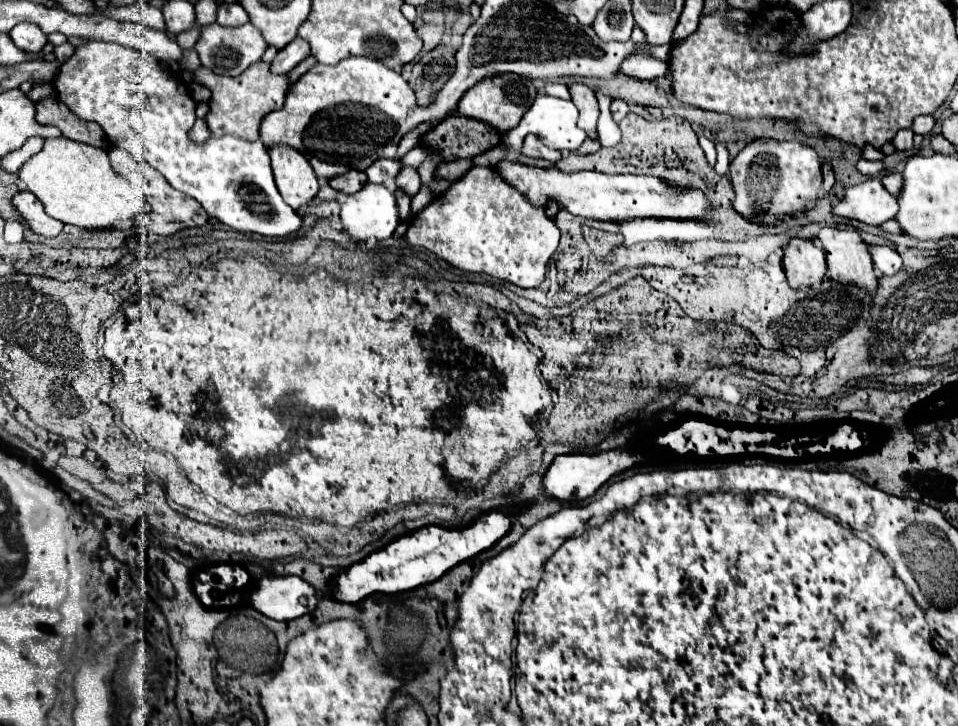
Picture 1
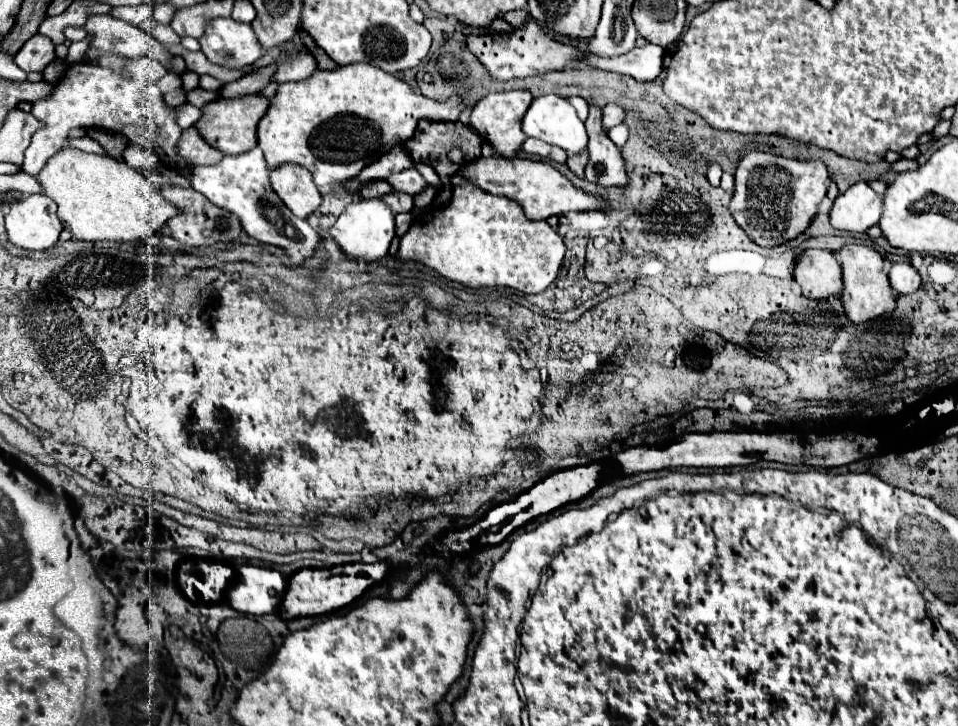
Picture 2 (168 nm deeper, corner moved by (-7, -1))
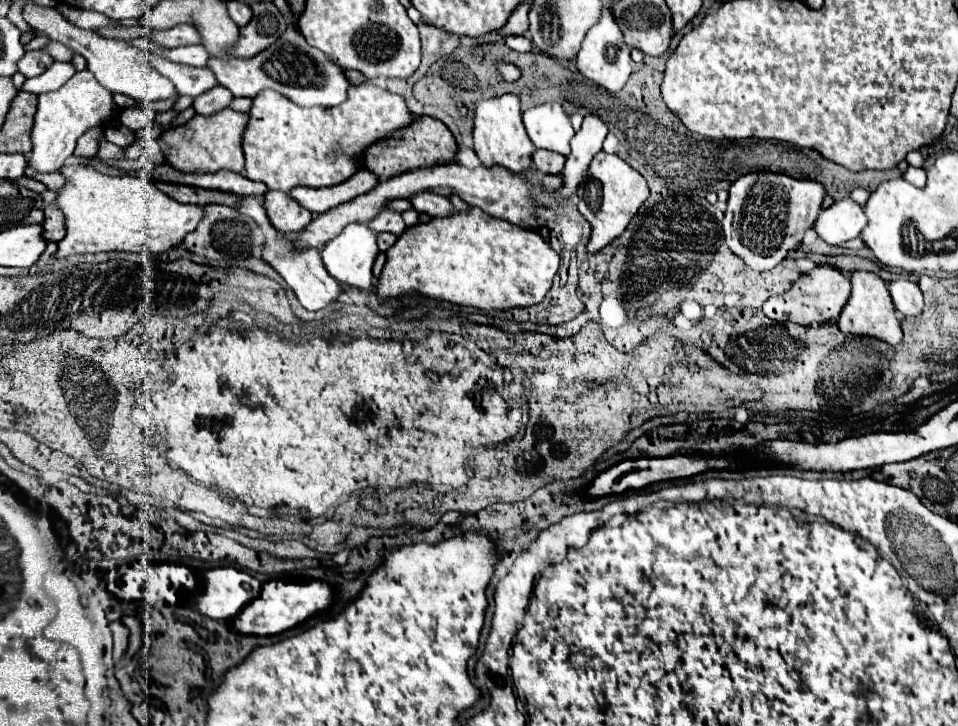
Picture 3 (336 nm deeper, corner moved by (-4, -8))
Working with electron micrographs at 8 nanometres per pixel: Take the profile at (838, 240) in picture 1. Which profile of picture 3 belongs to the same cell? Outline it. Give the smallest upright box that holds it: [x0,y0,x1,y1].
[838,272,902,346]

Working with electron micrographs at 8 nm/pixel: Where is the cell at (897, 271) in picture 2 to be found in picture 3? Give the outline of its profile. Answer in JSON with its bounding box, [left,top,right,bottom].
[888,278,924,318]

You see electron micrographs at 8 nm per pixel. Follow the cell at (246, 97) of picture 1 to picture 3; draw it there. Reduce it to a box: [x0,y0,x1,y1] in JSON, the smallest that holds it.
[158,108,248,172]

